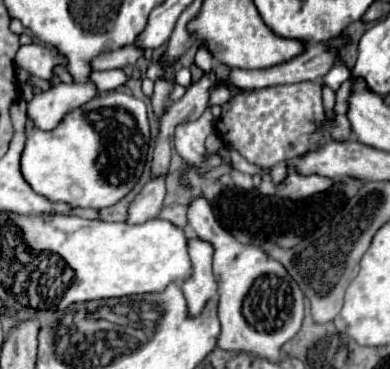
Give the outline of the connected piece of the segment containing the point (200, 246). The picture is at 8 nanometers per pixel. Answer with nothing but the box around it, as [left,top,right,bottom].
[182,237,218,315]

